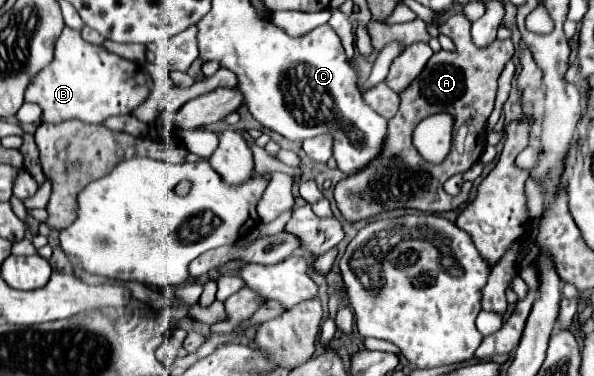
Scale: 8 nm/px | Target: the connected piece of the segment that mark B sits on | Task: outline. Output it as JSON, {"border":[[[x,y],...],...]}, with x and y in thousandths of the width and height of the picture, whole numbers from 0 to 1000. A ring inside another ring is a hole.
{"border":[[[109,69],[96,101],[89,165],[52,207],[42,239],[42,271],[59,271],[72,287],[69,324],[99,330],[130,314],[136,324],[170,330],[184,309],[221,303],[227,282],[247,266],[251,245],[254,207],[237,170],[204,154],[173,122],[150,117],[136,101],[136,85]]]}

